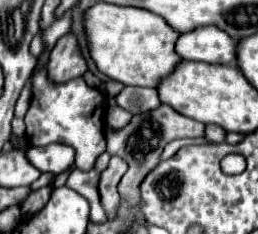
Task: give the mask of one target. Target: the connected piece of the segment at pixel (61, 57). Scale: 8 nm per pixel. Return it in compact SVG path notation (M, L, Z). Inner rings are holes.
M65 34L63 38L59 38L59 42L55 44L49 56L49 62L47 62L49 80L55 84L63 84L83 76L85 72L87 72L87 64L79 52L77 38L73 34Z

